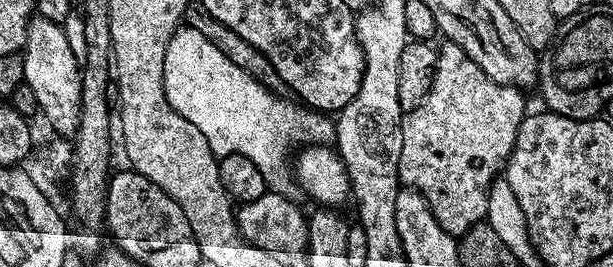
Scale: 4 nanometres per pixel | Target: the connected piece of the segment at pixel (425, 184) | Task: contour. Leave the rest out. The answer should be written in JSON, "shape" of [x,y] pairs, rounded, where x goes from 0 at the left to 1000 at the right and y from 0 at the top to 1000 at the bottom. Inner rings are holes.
{"shape":[[[723,161],[715,172],[716,217],[713,221],[713,266],[706,281],[706,326],[700,326],[700,356],[693,356],[693,386],[687,386],[687,401],[669,412],[659,434],[657,487],[654,491],[654,521],[657,547],[654,551],[654,610],[651,614],[651,674],[666,708],[677,712],[679,723],[688,730],[697,749],[703,798],[713,820],[713,835],[729,869],[734,888],[744,895],[755,884],[773,850],[783,839],[794,809],[794,779],[798,775],[798,715],[801,712],[801,682],[809,674],[808,648],[822,629],[827,592],[832,588],[840,524],[843,521],[843,491],[850,476],[855,438],[861,434],[860,378],[852,345],[842,333],[838,318],[819,318],[804,296],[798,296],[798,281],[791,281],[791,266],[785,266],[785,251],[778,251],[778,236],[772,236],[772,221],[765,221],[765,206],[749,169]]]}

